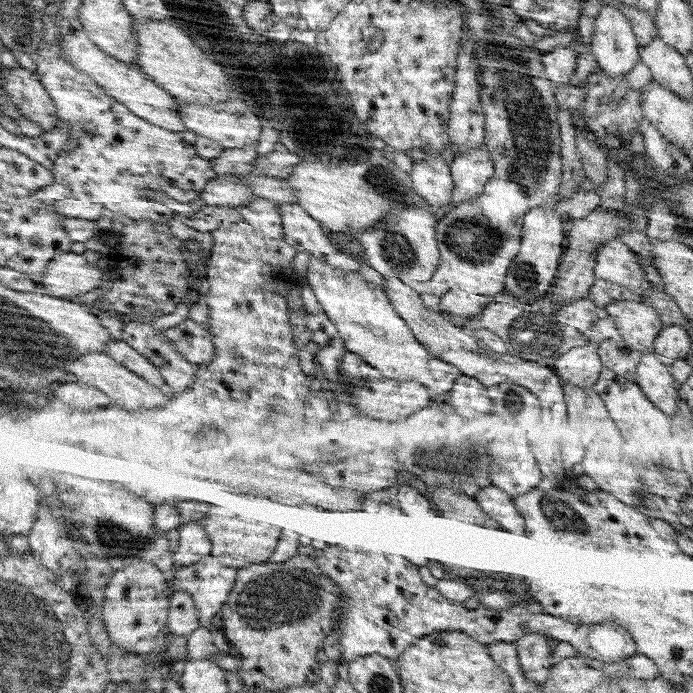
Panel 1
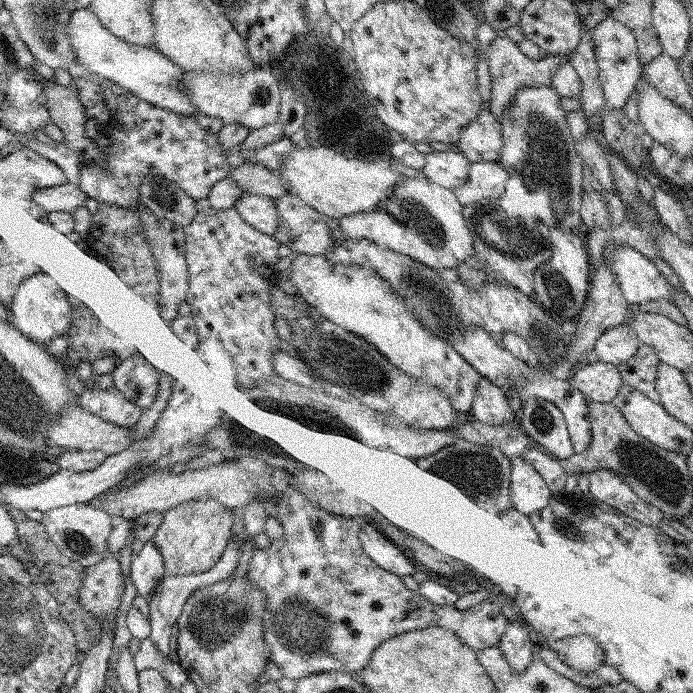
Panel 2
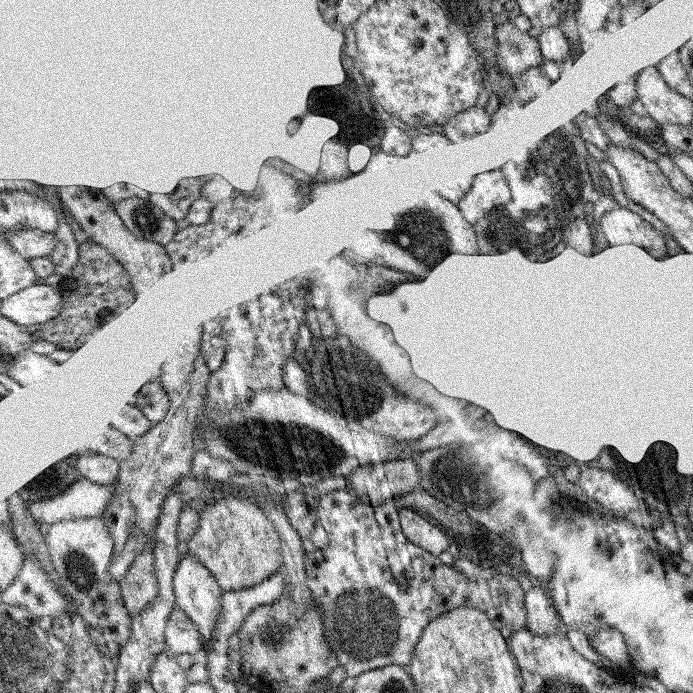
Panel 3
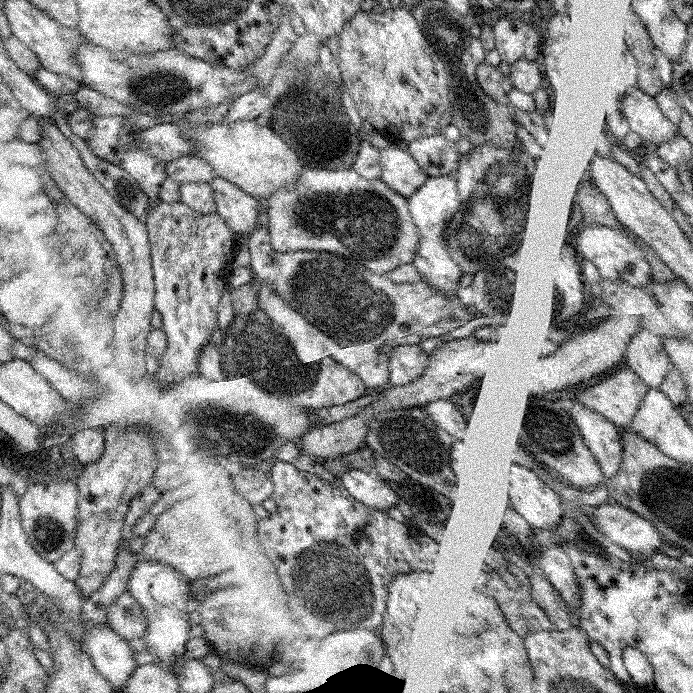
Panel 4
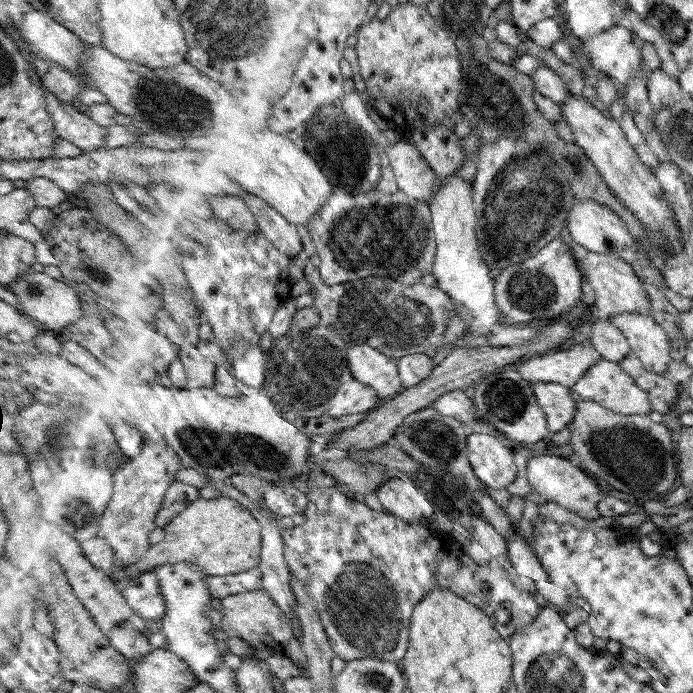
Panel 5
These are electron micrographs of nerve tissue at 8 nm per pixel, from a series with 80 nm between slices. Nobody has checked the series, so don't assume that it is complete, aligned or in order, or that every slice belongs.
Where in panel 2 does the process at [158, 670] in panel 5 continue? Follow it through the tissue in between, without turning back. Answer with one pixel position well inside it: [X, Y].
[155, 692]

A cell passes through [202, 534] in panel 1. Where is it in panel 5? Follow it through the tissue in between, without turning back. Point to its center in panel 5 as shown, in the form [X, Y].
[185, 585]

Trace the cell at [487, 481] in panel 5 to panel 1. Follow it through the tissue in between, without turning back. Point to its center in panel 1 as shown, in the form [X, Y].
[512, 466]

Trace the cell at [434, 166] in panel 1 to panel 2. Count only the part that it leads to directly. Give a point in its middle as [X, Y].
[446, 169]

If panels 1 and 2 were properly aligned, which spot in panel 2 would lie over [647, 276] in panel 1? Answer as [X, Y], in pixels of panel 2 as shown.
[686, 295]

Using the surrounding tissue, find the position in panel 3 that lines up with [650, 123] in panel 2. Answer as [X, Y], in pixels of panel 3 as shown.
[659, 111]

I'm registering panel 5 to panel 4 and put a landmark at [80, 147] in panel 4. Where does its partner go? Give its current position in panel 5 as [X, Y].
[104, 162]

